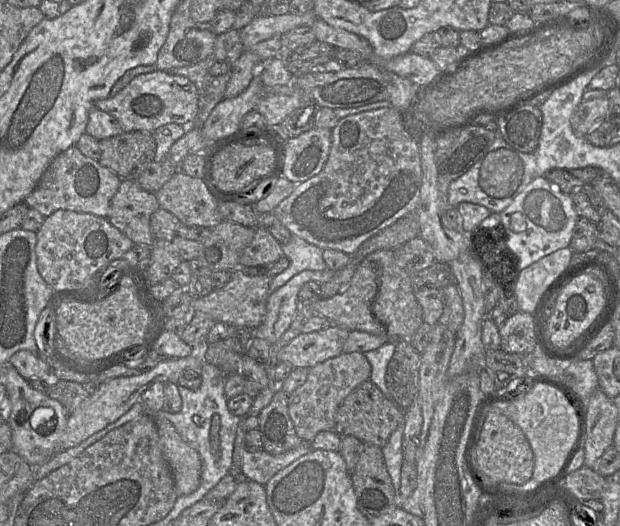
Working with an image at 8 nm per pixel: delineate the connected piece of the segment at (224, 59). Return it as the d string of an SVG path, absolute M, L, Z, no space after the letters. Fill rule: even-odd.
M231 28L227 32L217 36L214 50L206 59L189 66L174 68L167 71L173 75L184 76L194 83L197 89L198 105L197 113L191 126L201 128L213 108L225 98L227 83L232 75L235 64L244 52L244 47L240 38L240 31Z

